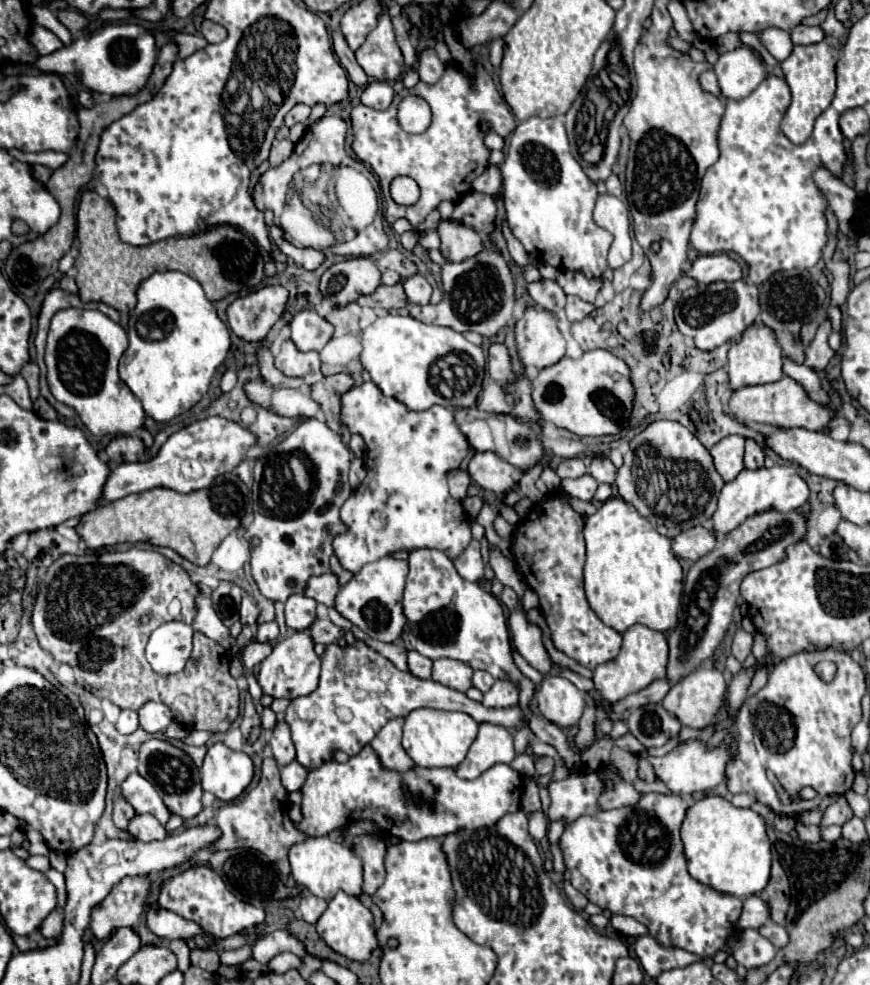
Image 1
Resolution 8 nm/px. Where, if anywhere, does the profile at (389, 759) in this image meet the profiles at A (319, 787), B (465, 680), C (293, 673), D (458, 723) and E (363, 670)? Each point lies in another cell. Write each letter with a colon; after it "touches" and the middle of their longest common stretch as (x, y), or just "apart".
A: touches (383, 766)
B: apart
C: apart
D: touches (403, 746)
E: touches (385, 724)

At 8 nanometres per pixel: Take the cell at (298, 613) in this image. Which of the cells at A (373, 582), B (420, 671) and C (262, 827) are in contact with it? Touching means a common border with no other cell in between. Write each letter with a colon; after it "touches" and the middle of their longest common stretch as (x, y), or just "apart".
A: apart
B: apart
C: apart

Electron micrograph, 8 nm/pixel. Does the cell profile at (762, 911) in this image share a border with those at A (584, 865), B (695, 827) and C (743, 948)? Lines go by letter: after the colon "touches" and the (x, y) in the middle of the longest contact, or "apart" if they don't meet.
A: touches (739, 915)
B: touches (751, 896)
C: touches (748, 928)

